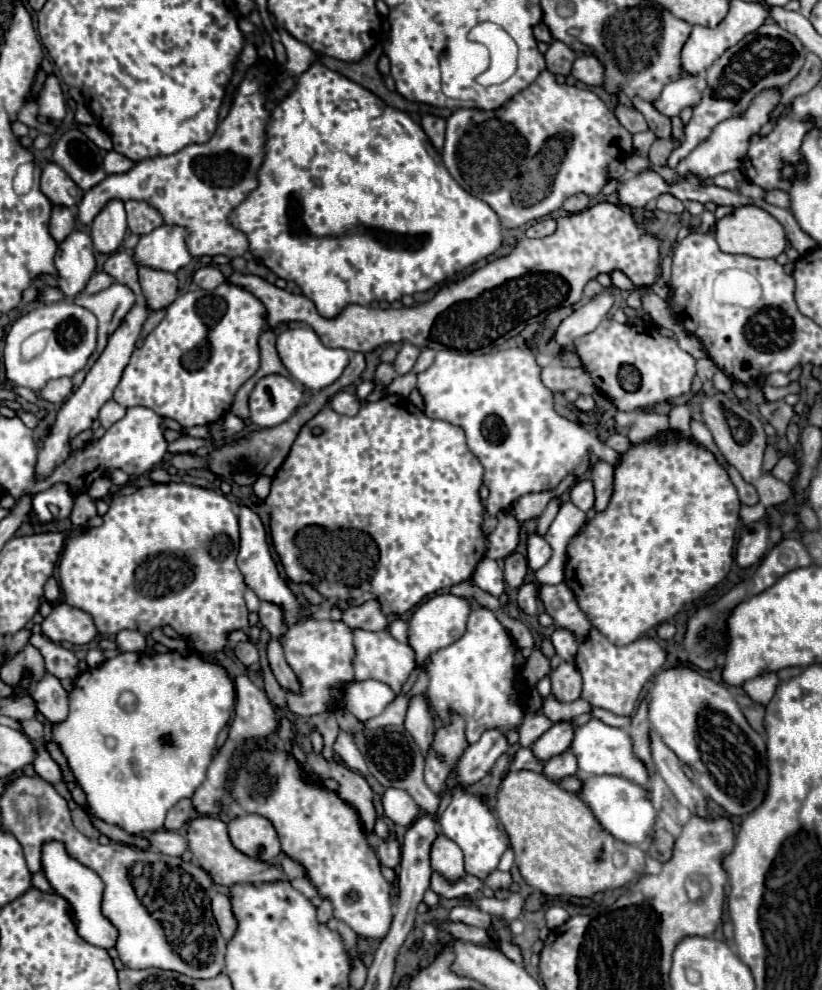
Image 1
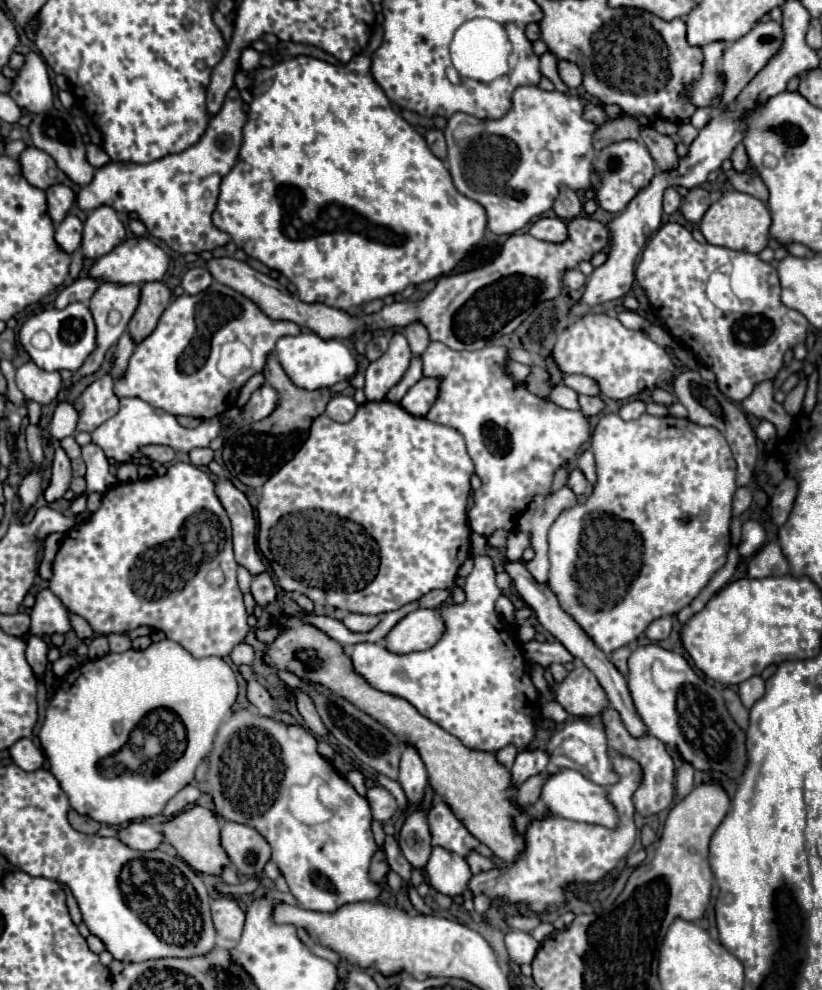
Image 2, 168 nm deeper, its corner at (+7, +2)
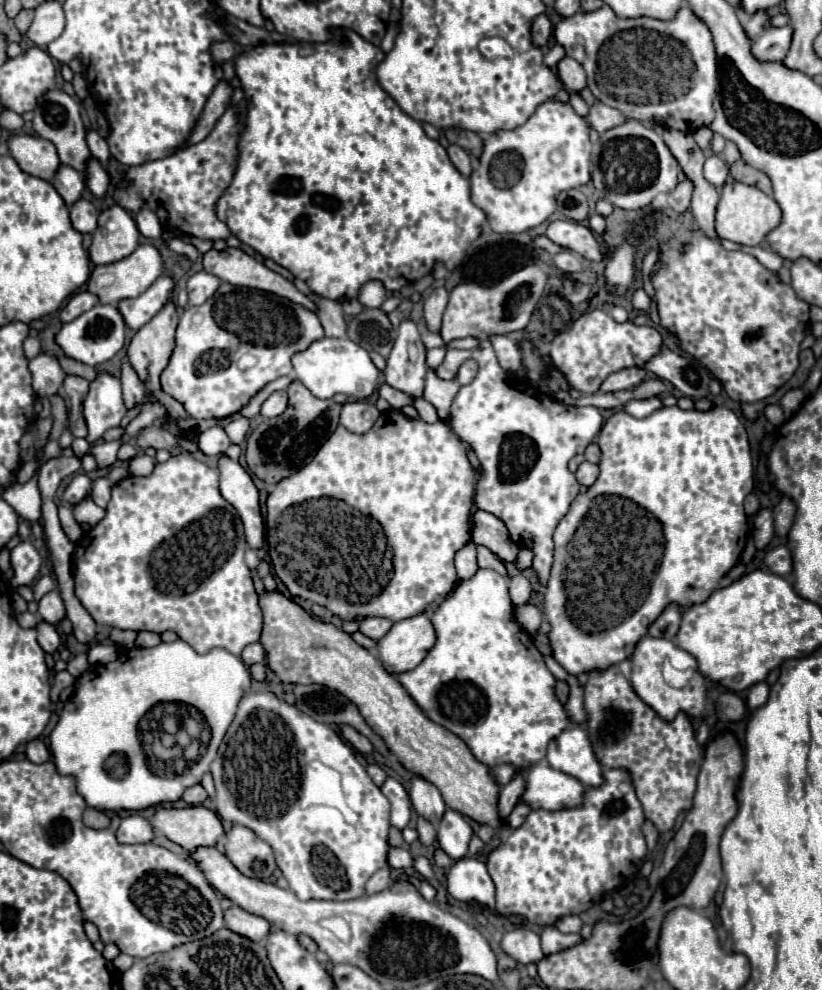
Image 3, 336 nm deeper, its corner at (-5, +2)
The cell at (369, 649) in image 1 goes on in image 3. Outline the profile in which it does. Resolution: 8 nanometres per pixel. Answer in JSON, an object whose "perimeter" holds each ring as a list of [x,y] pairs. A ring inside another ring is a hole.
{"perimeter":[[[480,568],[472,578],[460,580],[454,586],[430,614],[430,620],[436,630],[436,644],[412,672],[398,676],[404,690],[432,722],[462,738],[478,762],[490,768],[510,764],[516,770],[538,764],[546,756],[550,738],[556,738],[570,726],[570,718],[554,694],[556,678],[546,668],[530,634],[514,618],[506,578],[496,570]]]}

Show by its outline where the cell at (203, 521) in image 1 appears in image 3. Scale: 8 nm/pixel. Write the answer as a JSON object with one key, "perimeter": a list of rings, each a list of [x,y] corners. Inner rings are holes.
{"perimeter":[[[174,454],[166,462],[156,462],[154,472],[150,476],[128,476],[122,482],[112,486],[112,498],[106,506],[106,516],[100,520],[94,528],[90,528],[74,548],[74,582],[76,582],[76,594],[82,606],[90,612],[96,624],[100,626],[110,626],[110,628],[120,628],[120,630],[150,630],[156,634],[162,634],[164,630],[174,630],[182,640],[190,642],[190,646],[204,654],[212,648],[224,648],[236,656],[240,656],[242,648],[258,642],[260,632],[262,632],[262,610],[258,606],[258,594],[252,584],[250,568],[244,562],[244,550],[246,550],[246,538],[244,538],[244,528],[238,512],[222,500],[222,494],[218,490],[218,472],[206,466],[204,462],[196,460],[191,454]]]}

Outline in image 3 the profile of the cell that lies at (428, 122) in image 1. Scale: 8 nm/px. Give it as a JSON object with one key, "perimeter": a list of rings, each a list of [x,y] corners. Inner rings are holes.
{"perimeter":[[[448,146],[448,156],[450,156],[450,160],[452,160],[452,164],[456,166],[456,170],[462,174],[462,176],[466,176],[466,178],[470,178],[470,174],[472,174],[472,162],[470,162],[470,154],[466,152],[466,150],[462,150],[460,146]]]}

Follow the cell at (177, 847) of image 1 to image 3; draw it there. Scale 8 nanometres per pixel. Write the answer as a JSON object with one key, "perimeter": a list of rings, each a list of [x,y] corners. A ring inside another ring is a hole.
{"perimeter":[[[126,816],[122,818],[118,830],[116,830],[116,840],[120,844],[144,844],[154,838],[154,830],[150,822],[142,816]]]}

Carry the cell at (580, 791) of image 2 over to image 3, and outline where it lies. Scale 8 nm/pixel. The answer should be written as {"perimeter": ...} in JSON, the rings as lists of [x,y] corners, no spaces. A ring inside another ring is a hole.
{"perimeter":[[[546,764],[532,766],[526,776],[524,794],[520,796],[522,804],[528,804],[532,810],[562,810],[582,804],[582,794],[586,786],[574,782],[568,774],[554,770]]]}

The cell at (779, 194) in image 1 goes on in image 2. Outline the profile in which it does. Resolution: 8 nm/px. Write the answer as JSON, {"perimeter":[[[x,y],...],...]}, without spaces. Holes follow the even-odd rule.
{"perimeter":[[[734,170],[726,172],[726,176],[728,176],[728,182],[734,188],[738,188],[738,192],[744,192],[744,194],[750,194],[750,196],[762,200],[762,202],[768,202],[768,188],[764,186],[760,176],[752,176],[752,174],[746,174],[746,172],[738,174]]]}

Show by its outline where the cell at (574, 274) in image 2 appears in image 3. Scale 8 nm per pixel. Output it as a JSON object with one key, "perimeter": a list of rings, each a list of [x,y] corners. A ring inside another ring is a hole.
{"perimeter":[[[562,250],[554,254],[554,264],[564,272],[578,272],[582,270],[582,256],[570,250]]]}

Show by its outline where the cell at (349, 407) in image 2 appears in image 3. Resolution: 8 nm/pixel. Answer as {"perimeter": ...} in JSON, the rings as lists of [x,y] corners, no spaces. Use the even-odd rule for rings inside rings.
{"perimeter":[[[362,400],[346,402],[342,406],[340,424],[354,434],[366,434],[374,426],[378,416],[380,416],[378,408],[370,402],[362,402]]]}

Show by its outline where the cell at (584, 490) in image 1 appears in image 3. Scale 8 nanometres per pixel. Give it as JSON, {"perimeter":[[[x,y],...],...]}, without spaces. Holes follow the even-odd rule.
{"perimeter":[[[582,462],[576,470],[576,480],[582,484],[582,486],[592,486],[598,478],[598,466],[592,464],[592,462]]]}

